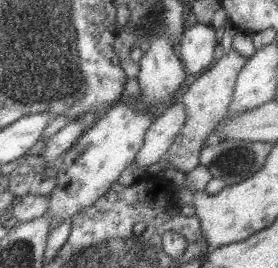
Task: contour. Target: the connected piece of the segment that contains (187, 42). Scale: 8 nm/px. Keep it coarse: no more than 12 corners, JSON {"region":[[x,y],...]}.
{"region":[[210,23],[186,26],[178,58],[189,79],[213,63]]}

